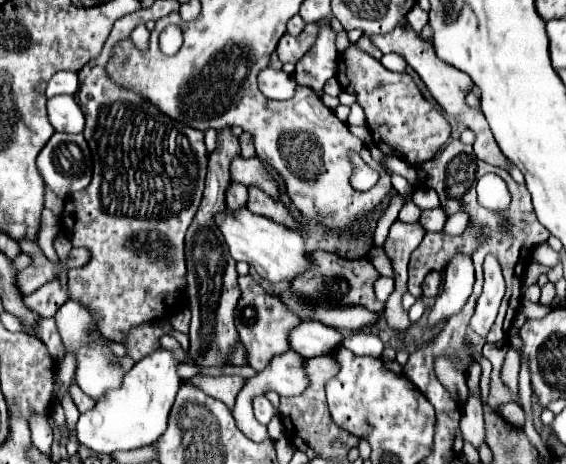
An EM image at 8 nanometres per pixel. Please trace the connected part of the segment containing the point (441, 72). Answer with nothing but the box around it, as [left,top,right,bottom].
[369,19,505,169]

